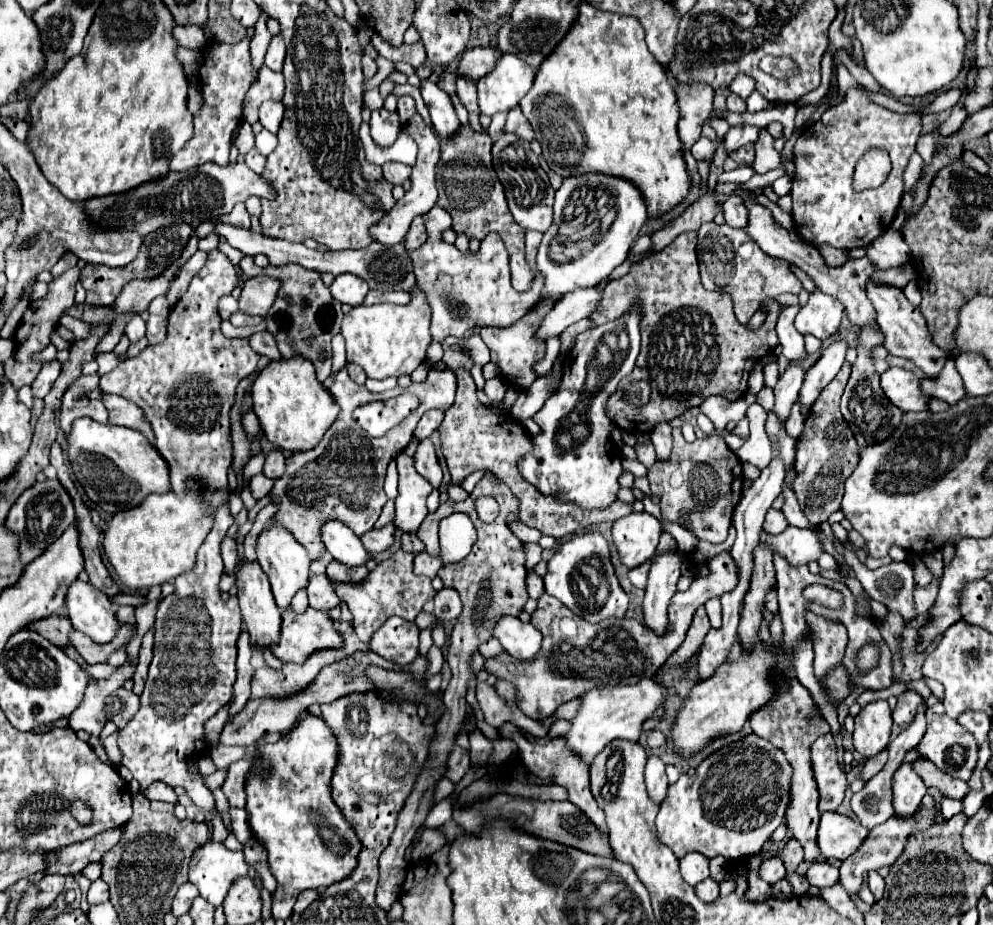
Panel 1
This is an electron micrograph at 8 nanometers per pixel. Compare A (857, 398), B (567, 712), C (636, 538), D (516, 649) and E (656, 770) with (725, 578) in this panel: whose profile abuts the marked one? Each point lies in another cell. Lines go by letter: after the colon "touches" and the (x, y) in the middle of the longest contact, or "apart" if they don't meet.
A: apart
B: touches (565, 703)
C: apart
D: touches (527, 659)
E: apart

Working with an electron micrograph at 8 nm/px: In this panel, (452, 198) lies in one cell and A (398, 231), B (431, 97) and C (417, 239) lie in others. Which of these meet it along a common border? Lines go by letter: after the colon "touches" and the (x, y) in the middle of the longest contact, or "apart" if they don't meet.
A: touches (435, 170)
B: touches (450, 136)
C: apart

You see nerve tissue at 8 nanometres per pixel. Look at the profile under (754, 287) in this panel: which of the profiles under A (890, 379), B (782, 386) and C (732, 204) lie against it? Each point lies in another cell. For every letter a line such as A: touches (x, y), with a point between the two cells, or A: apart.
A: apart
B: apart
C: touches (734, 227)

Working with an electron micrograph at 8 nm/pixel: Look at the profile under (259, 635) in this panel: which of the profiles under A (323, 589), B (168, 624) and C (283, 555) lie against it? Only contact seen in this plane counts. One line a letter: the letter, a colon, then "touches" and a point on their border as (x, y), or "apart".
A: apart
B: touches (240, 612)
C: touches (269, 586)

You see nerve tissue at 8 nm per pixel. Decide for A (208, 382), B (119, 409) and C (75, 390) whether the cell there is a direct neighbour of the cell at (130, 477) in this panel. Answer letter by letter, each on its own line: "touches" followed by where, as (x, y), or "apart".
A: touches (166, 463)
B: touches (135, 430)
C: touches (86, 417)

